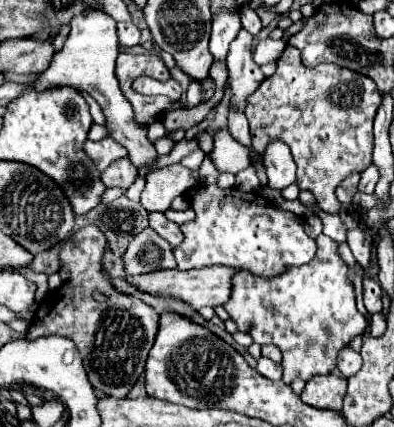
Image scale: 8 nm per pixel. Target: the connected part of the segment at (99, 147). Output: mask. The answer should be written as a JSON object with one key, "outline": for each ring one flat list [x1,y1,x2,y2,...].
{"outline":[[105,137,101,141,91,141,87,139,83,143,83,151,91,157,91,161,95,163,95,167,99,169,99,173,103,173,111,163,127,157,127,151,123,145,115,143,111,137]]}

